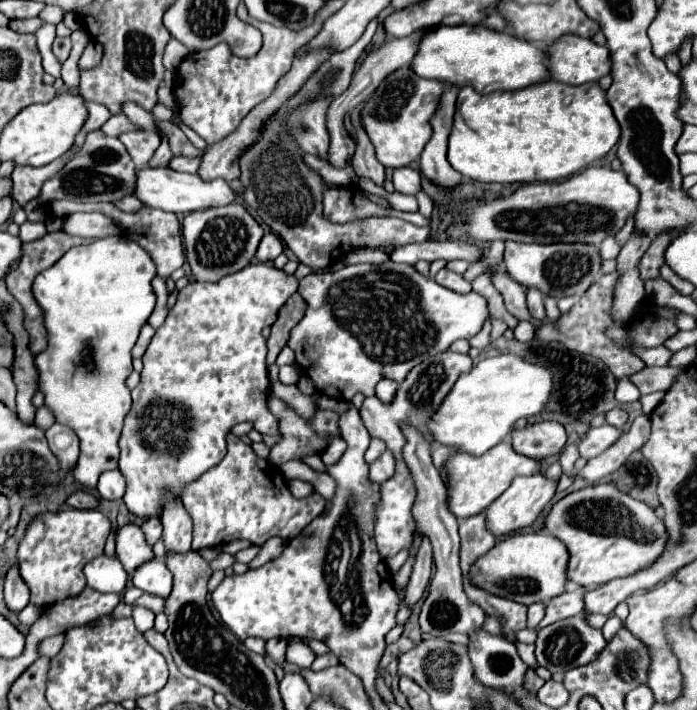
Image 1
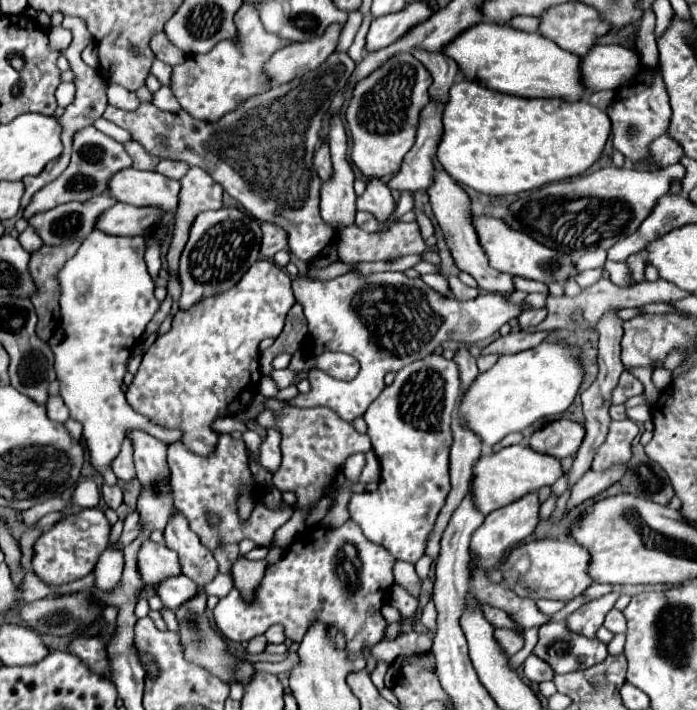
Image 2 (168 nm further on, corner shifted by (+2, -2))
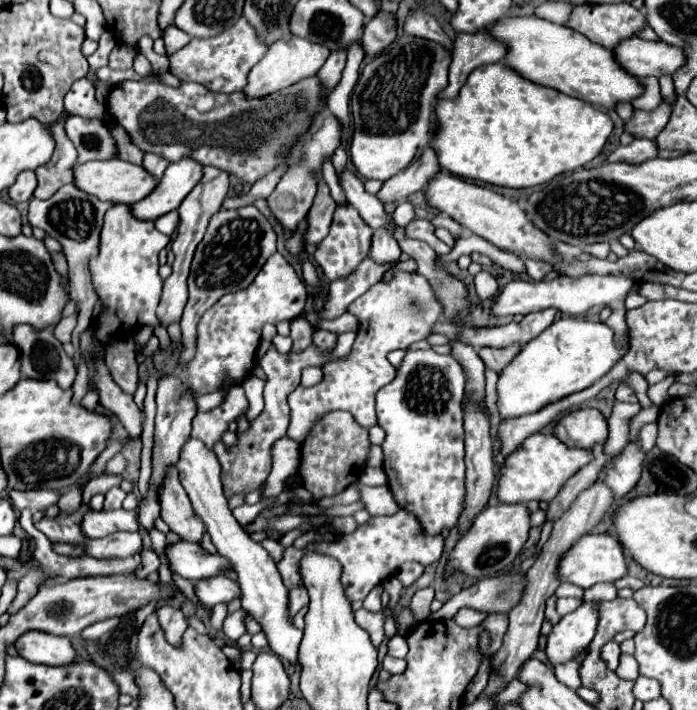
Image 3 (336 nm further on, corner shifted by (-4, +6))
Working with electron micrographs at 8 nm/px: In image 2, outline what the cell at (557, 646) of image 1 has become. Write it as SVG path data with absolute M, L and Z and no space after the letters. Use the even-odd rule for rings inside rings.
M546 623L538 631L534 655L550 663L556 673L570 673L602 663L608 651L602 641L576 635L564 623Z

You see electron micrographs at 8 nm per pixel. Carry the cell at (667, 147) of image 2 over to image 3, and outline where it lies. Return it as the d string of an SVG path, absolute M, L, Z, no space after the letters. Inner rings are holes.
M634 139L630 145L620 145L610 157L608 161L624 161L624 163L644 163L648 159L656 159L658 157L658 147L656 141L650 139Z

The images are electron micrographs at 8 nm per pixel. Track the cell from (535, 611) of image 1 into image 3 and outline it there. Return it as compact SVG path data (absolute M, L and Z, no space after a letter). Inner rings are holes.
M562 583L558 589L556 589L556 597L578 597L578 599L582 599L582 595L584 595L584 589L580 589L580 587L576 587L576 585L570 585L570 583Z

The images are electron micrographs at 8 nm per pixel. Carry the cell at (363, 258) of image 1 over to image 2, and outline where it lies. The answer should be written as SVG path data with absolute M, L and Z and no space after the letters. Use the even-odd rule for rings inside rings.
M338 261L338 263L328 265L326 269L310 269L308 275L310 275L312 279L332 279L332 277L344 275L344 273L348 273L348 271L352 271L352 269L354 269L352 265L346 265L346 263Z

